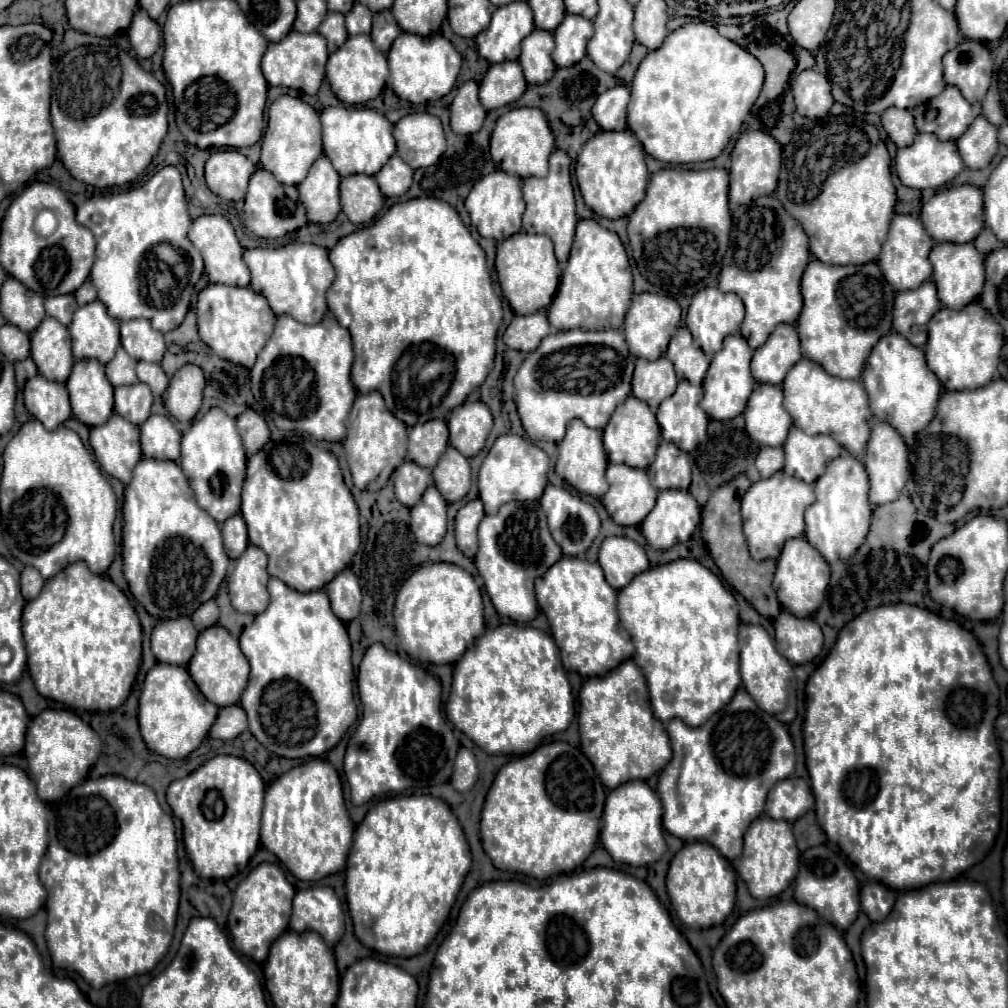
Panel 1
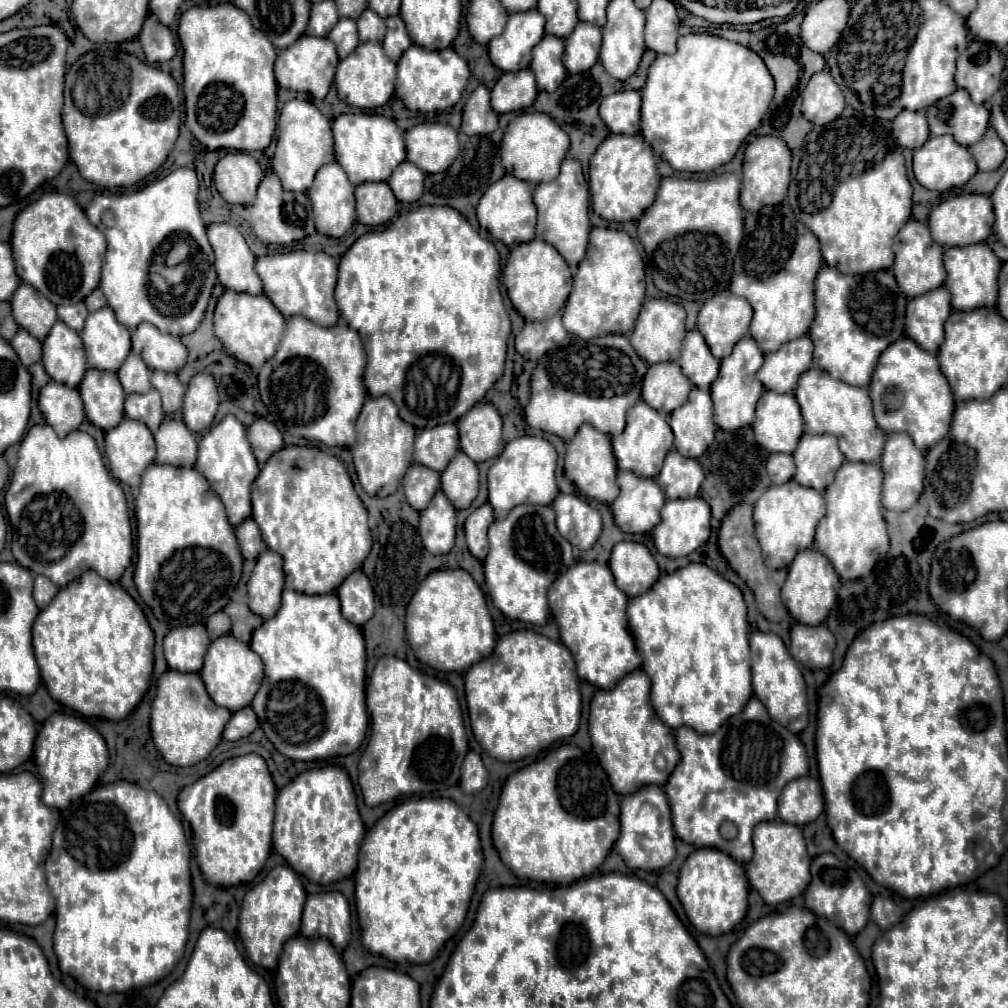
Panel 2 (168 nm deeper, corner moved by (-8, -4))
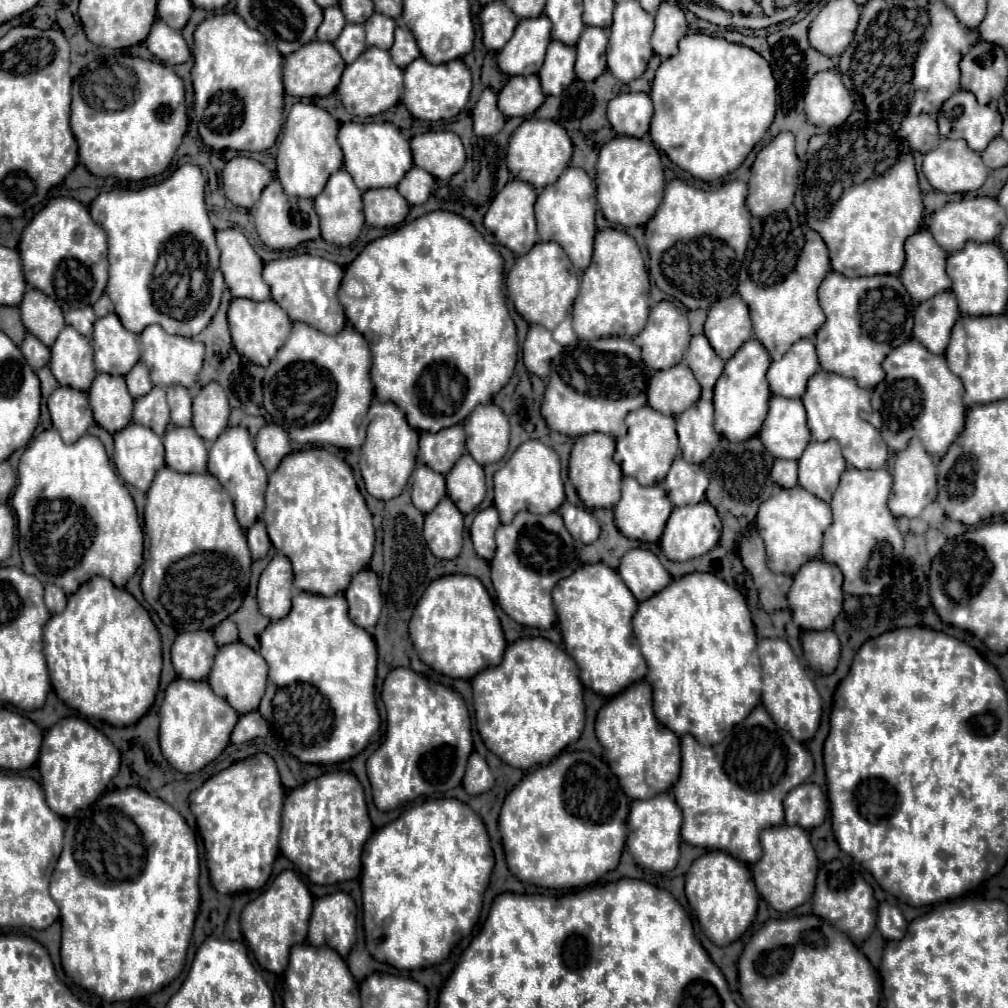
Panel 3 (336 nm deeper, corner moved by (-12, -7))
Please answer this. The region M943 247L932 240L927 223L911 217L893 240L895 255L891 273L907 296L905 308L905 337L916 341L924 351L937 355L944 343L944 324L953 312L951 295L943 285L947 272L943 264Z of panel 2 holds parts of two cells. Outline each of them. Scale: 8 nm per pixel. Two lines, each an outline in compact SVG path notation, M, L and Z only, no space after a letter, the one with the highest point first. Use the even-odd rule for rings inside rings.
M913 217L896 234L895 240L893 240L895 259L891 273L895 276L896 283L899 284L900 289L903 289L908 300L943 286L947 277L943 264L943 249L940 244L932 240L927 223L919 222Z
M944 285L913 297L905 308L904 336L937 355L945 340L944 324L952 312L951 295Z

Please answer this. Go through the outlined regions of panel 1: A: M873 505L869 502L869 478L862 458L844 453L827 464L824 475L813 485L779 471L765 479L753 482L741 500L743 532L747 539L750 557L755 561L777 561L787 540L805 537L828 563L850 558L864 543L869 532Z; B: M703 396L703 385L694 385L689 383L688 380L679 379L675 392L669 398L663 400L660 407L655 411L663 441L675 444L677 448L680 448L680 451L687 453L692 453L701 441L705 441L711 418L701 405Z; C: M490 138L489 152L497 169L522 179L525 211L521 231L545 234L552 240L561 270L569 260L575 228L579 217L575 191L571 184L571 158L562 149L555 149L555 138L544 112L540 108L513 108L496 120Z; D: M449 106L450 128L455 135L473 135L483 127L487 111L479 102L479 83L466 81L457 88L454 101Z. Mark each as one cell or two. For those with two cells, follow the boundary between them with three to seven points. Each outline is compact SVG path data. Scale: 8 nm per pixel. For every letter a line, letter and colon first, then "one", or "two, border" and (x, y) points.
A: two, border (813, 485), (814, 500), (803, 512), (803, 536)
B: one
C: two, border (555, 149), (548, 157), (548, 169), (544, 175), (528, 176), (522, 179)
D: one

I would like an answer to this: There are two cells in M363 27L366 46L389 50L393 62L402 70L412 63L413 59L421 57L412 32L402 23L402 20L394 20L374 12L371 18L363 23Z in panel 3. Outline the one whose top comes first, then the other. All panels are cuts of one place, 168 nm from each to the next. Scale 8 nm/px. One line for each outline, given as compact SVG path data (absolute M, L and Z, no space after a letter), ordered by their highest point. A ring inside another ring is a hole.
M374 12L374 14L363 23L365 29L365 43L367 47L379 47L389 50L394 44L395 26L397 20L386 15Z
M397 20L394 34L394 44L389 53L396 63L397 67L405 69L413 59L421 57L419 47L414 40L412 32L402 23L402 20Z

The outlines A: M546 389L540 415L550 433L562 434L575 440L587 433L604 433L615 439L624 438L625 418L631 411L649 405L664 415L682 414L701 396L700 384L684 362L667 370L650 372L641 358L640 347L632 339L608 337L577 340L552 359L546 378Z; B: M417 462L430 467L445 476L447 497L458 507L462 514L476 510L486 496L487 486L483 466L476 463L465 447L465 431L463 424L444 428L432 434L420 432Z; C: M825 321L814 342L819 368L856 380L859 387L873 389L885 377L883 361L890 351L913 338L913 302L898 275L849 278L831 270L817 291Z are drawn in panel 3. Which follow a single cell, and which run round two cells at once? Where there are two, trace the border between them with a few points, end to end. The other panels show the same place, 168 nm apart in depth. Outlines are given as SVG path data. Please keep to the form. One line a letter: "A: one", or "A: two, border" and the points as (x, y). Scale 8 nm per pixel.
A: two, border (650, 372), (646, 387), (647, 404)
B: two, border (466, 452), (457, 459), (451, 469), (444, 475)
C: one

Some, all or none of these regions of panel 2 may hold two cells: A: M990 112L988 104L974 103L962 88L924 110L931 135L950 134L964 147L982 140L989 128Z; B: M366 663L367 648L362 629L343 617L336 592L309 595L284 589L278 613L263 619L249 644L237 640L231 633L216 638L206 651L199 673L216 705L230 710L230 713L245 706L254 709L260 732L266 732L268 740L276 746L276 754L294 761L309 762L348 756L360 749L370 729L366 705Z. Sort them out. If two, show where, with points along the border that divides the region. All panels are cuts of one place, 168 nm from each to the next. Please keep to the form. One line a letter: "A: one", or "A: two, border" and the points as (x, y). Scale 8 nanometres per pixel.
A: one
B: two, border (249, 644), (263, 663), (263, 677), (259, 688), (253, 696), (251, 705)

